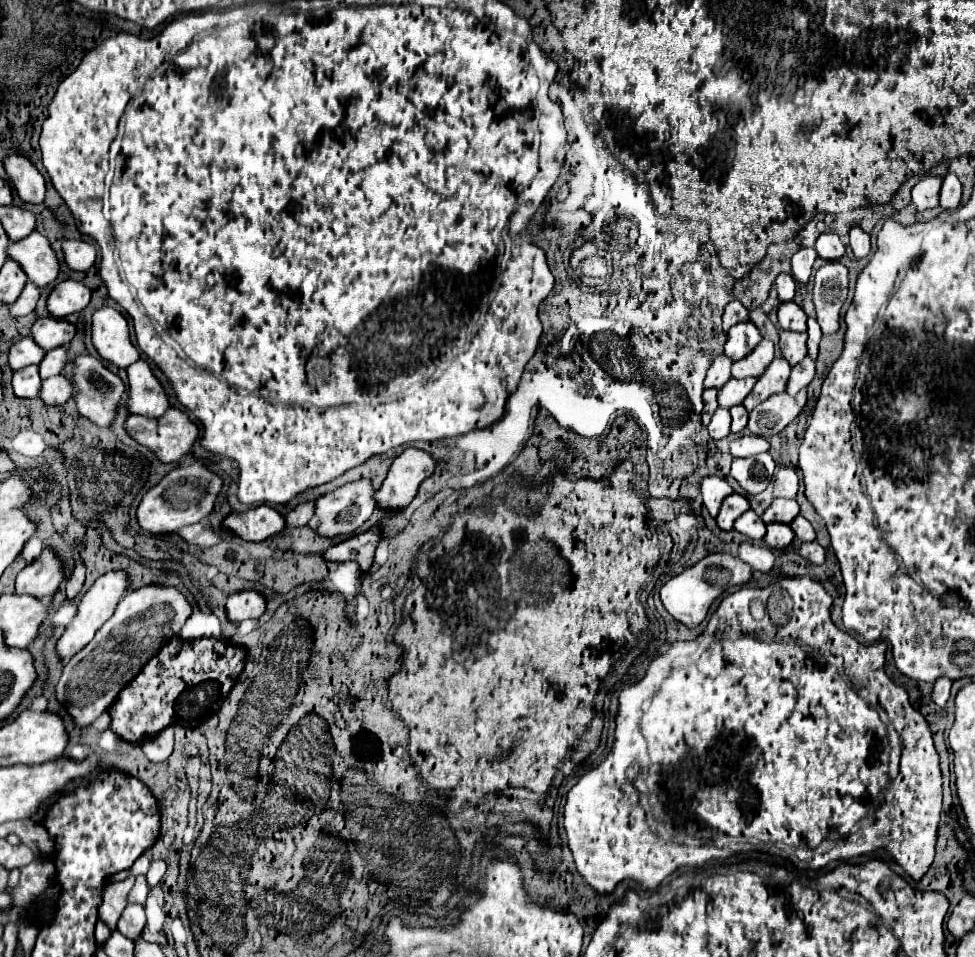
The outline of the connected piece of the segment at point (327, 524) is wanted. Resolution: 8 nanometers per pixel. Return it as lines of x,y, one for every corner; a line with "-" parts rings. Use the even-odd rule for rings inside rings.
360,479
360,481
354,481
354,483
348,483
344,487
338,487
336,491
328,493
328,495
322,495
320,499
316,499
314,503
314,515
312,519
308,521
308,527
314,529
320,537
340,537
340,535
352,535
356,533
358,527
362,527
368,517
372,515
374,511
374,487
372,487
372,481
370,479
-
346,511
346,519
342,517
342,521
338,519
340,513

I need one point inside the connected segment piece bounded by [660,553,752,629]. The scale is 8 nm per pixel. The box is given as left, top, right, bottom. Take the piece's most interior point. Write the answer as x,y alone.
687,597

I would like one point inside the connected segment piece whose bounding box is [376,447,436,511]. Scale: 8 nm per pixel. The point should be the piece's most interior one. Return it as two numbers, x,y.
412,466

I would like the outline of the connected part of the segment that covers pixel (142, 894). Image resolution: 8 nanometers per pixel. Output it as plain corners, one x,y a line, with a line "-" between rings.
136,877
136,883
128,895
128,903
138,903
138,905
144,905
148,897
148,883
146,883
146,877

